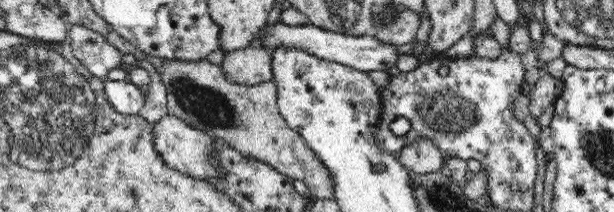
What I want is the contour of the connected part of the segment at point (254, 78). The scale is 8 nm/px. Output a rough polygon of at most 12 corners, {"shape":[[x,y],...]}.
{"shape":[[227,52],[221,67],[238,84],[272,81],[271,52]]}

